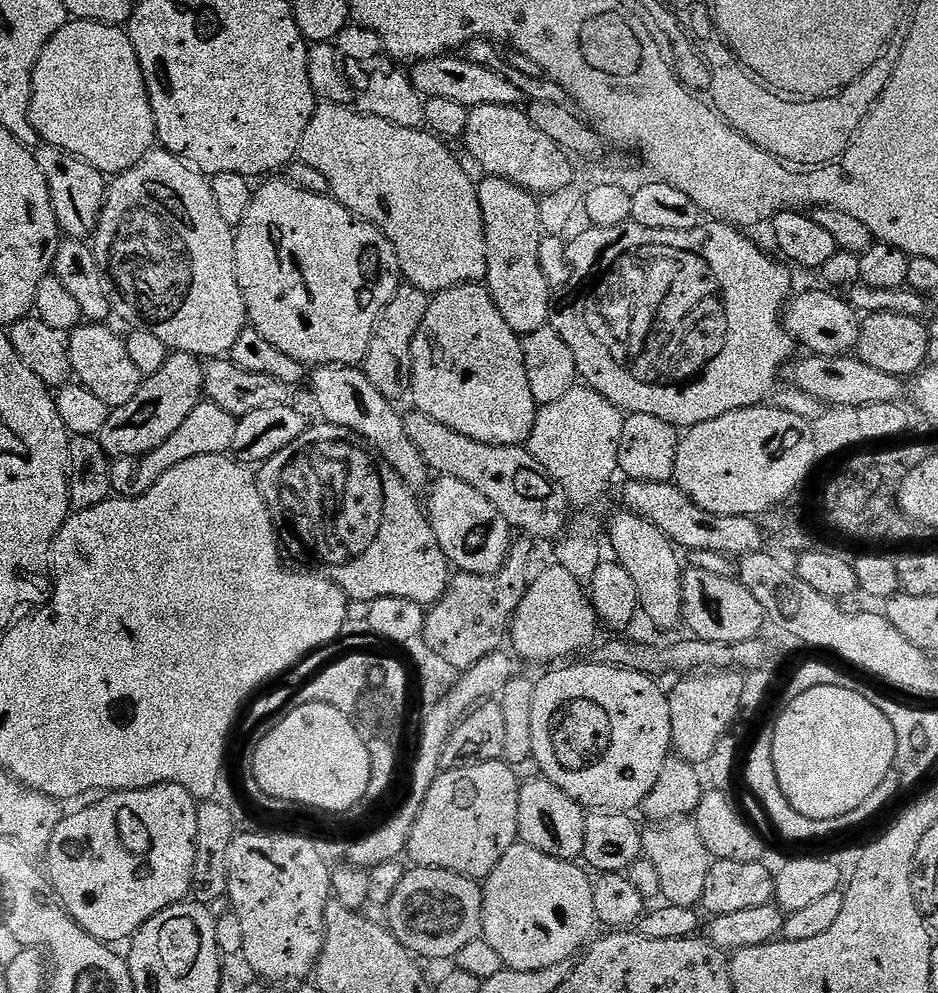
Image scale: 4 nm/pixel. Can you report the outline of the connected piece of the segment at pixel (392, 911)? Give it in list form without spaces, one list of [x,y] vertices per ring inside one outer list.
[[[445,868],[407,869],[387,906],[388,922],[394,938],[413,956],[424,960],[453,959],[466,942],[481,939],[484,927],[484,889],[471,876],[459,876]]]

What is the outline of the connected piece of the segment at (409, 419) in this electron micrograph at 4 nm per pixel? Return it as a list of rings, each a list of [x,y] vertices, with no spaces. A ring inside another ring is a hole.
[[[415,410],[409,412],[404,416],[406,434],[410,434],[410,442],[418,446],[418,454],[422,454],[426,466],[437,477],[458,478],[458,482],[474,486],[474,490],[484,495],[490,501],[490,506],[494,506],[494,510],[506,518],[509,528],[517,533],[525,532],[540,540],[561,535],[559,532],[568,524],[568,495],[563,486],[548,473],[546,466],[542,466],[542,462],[528,453],[527,447],[511,448],[501,444],[474,442],[474,438],[458,434],[434,418]]]

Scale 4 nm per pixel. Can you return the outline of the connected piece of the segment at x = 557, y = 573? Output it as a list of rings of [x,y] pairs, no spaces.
[[[553,563],[551,567],[537,576],[535,573],[528,585],[528,593],[522,598],[516,615],[512,618],[510,644],[516,647],[515,655],[521,661],[529,660],[532,664],[555,665],[579,657],[576,655],[586,651],[595,642],[596,635],[602,632],[596,607],[586,595],[582,581],[574,578],[574,574],[570,574],[570,570],[560,564]]]

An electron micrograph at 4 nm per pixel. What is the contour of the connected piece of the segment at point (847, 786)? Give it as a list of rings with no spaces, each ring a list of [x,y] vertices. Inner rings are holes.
[[[817,686],[795,697],[792,705],[774,722],[773,756],[778,782],[790,806],[806,818],[836,819],[850,814],[893,775],[897,742],[894,727],[872,699],[862,693],[860,690],[842,690],[838,686]]]

